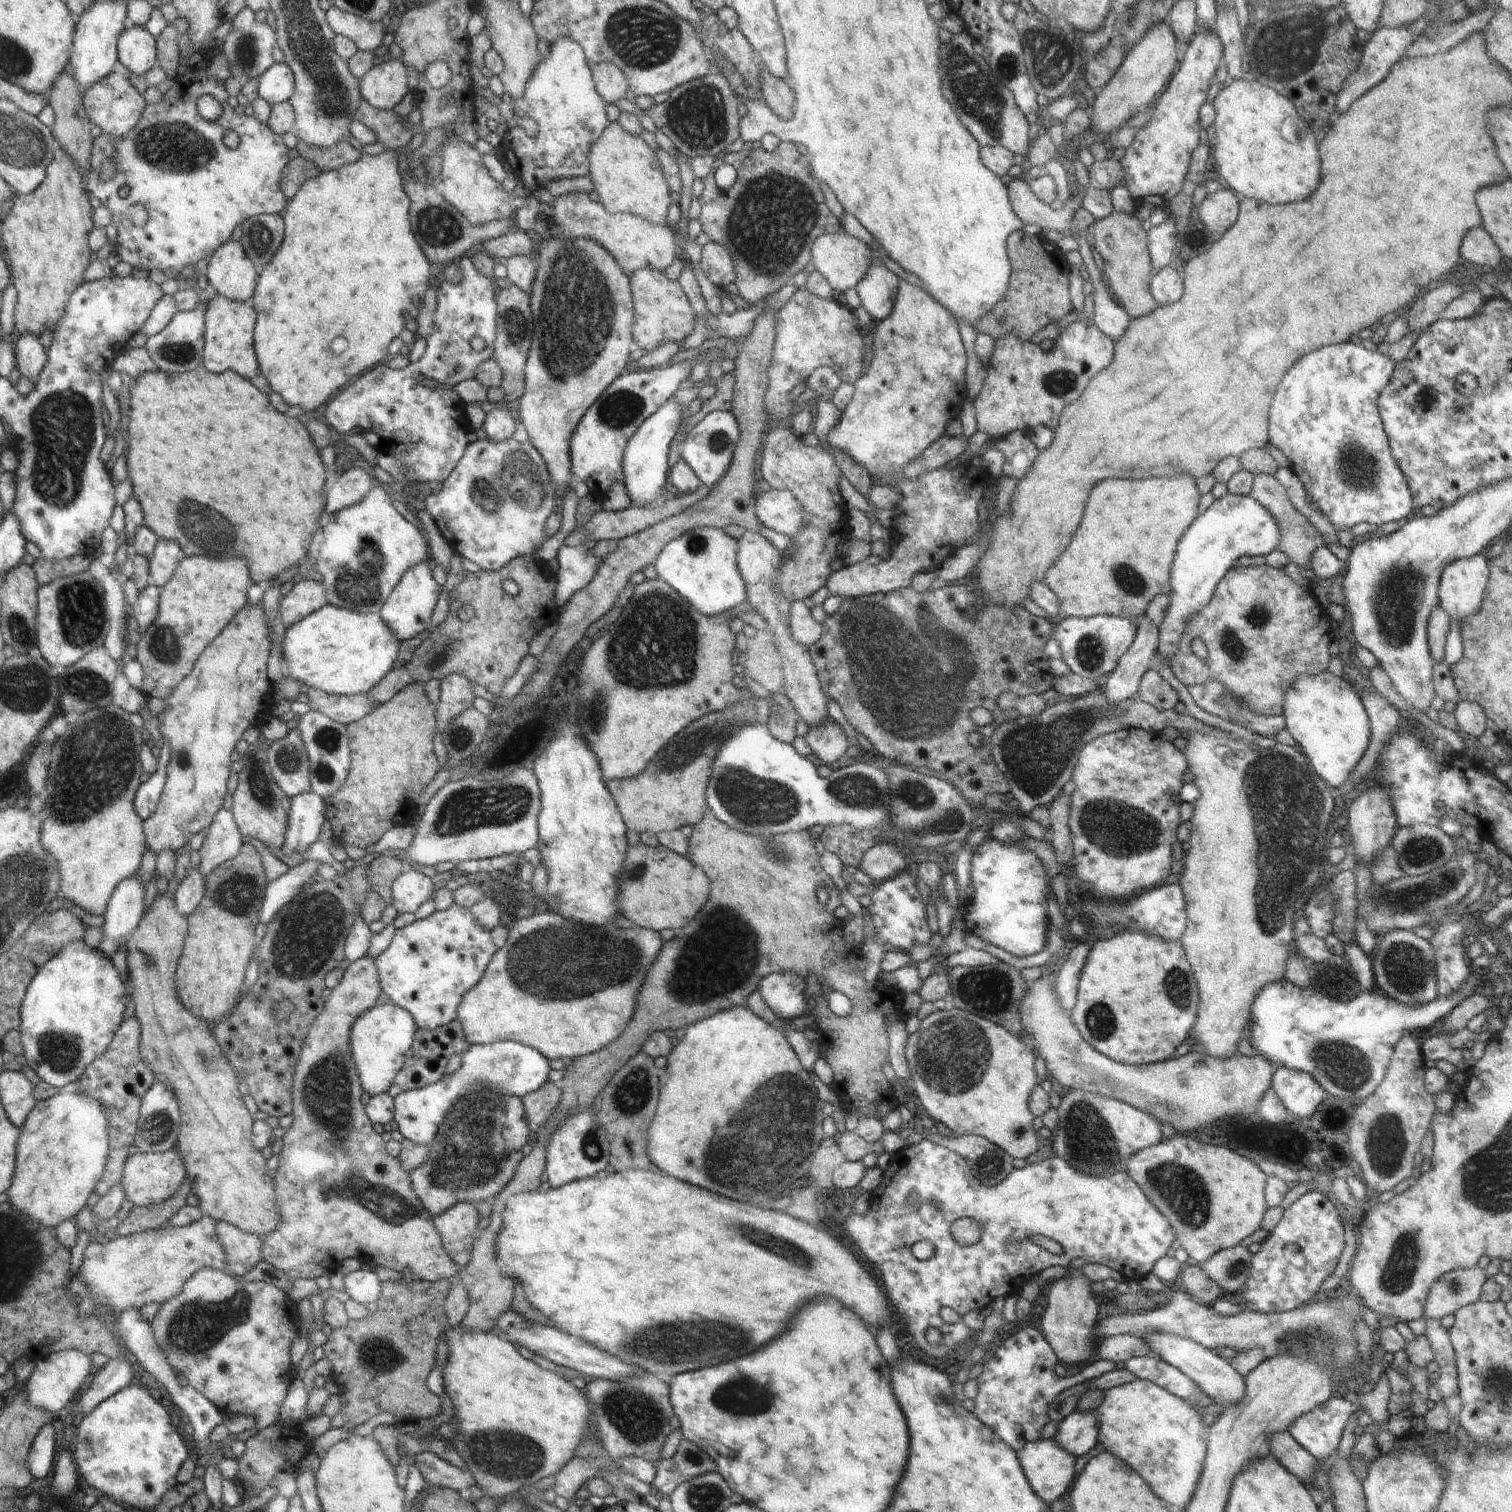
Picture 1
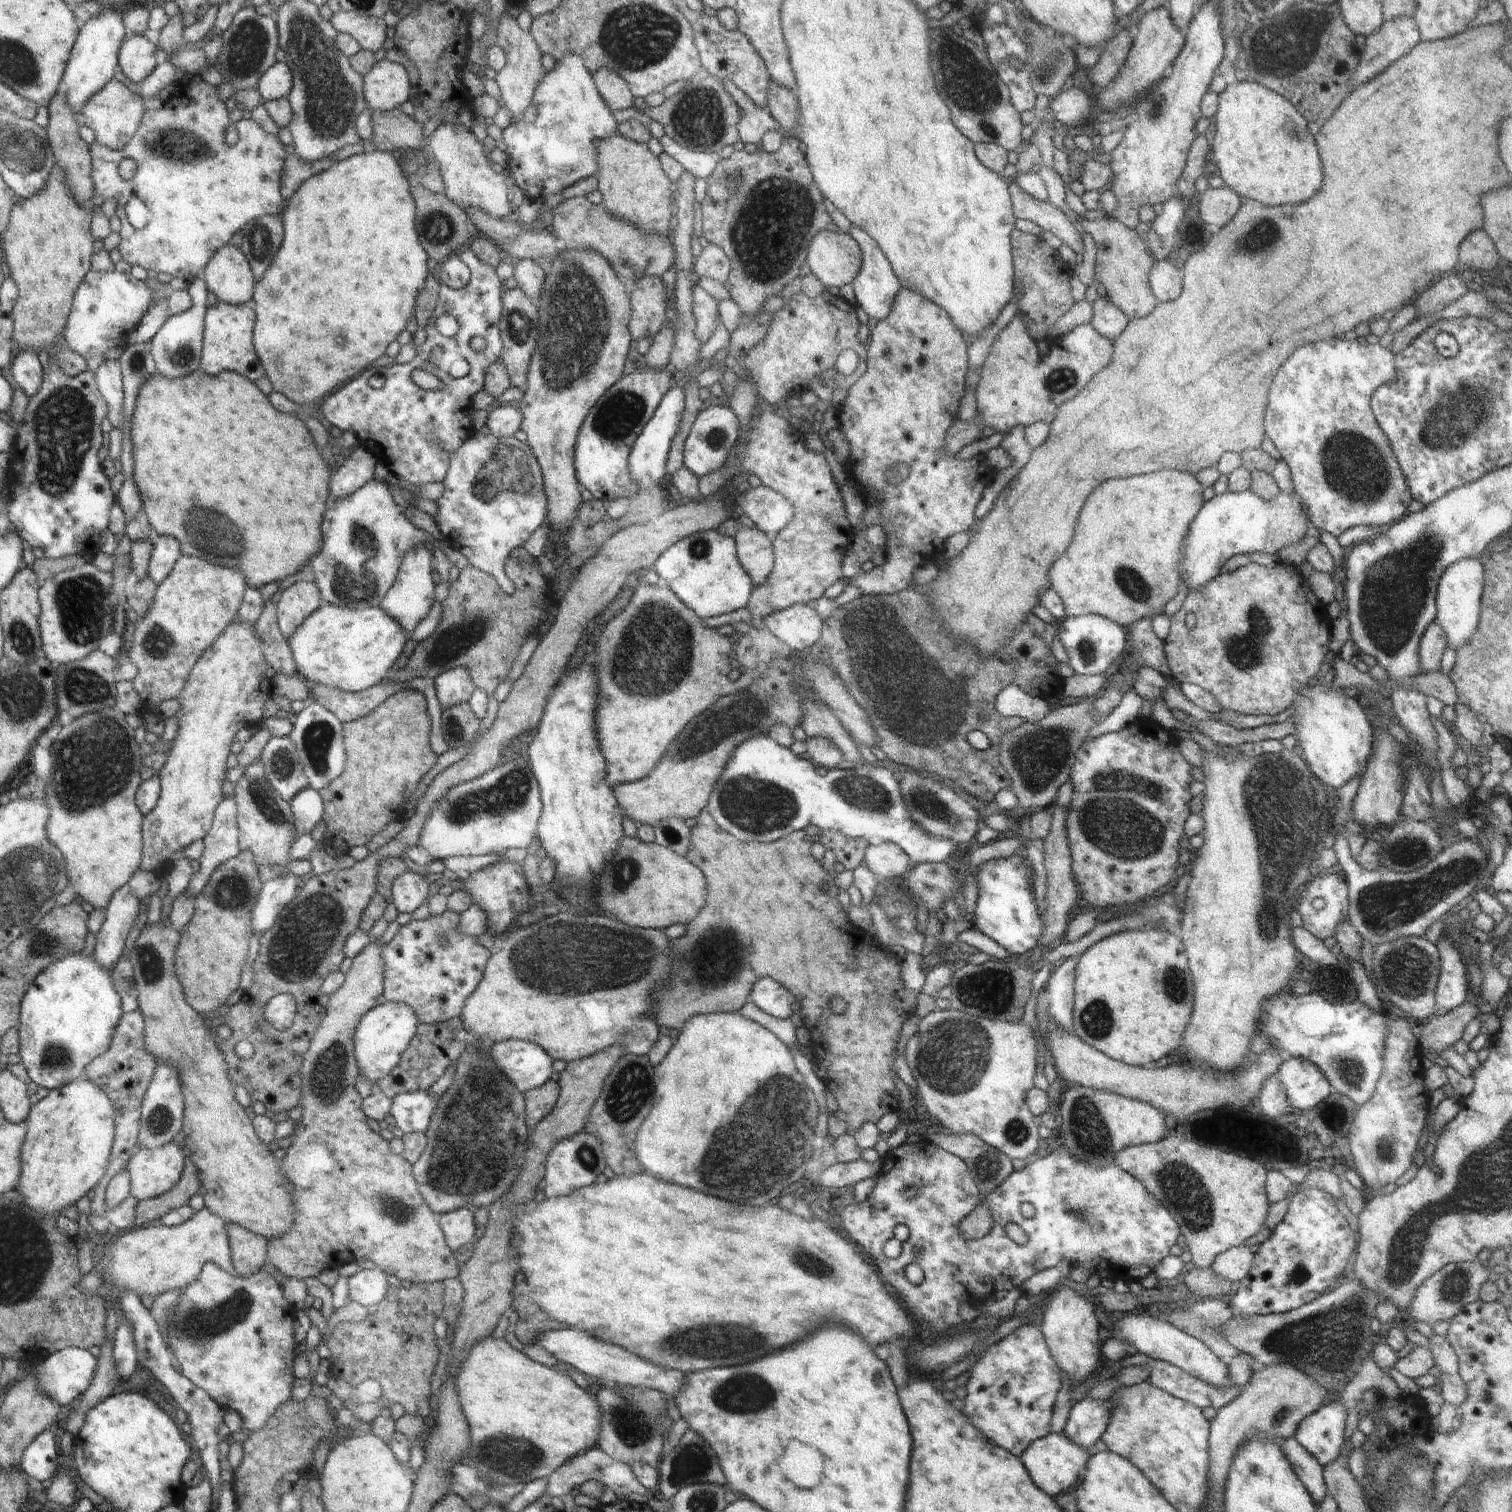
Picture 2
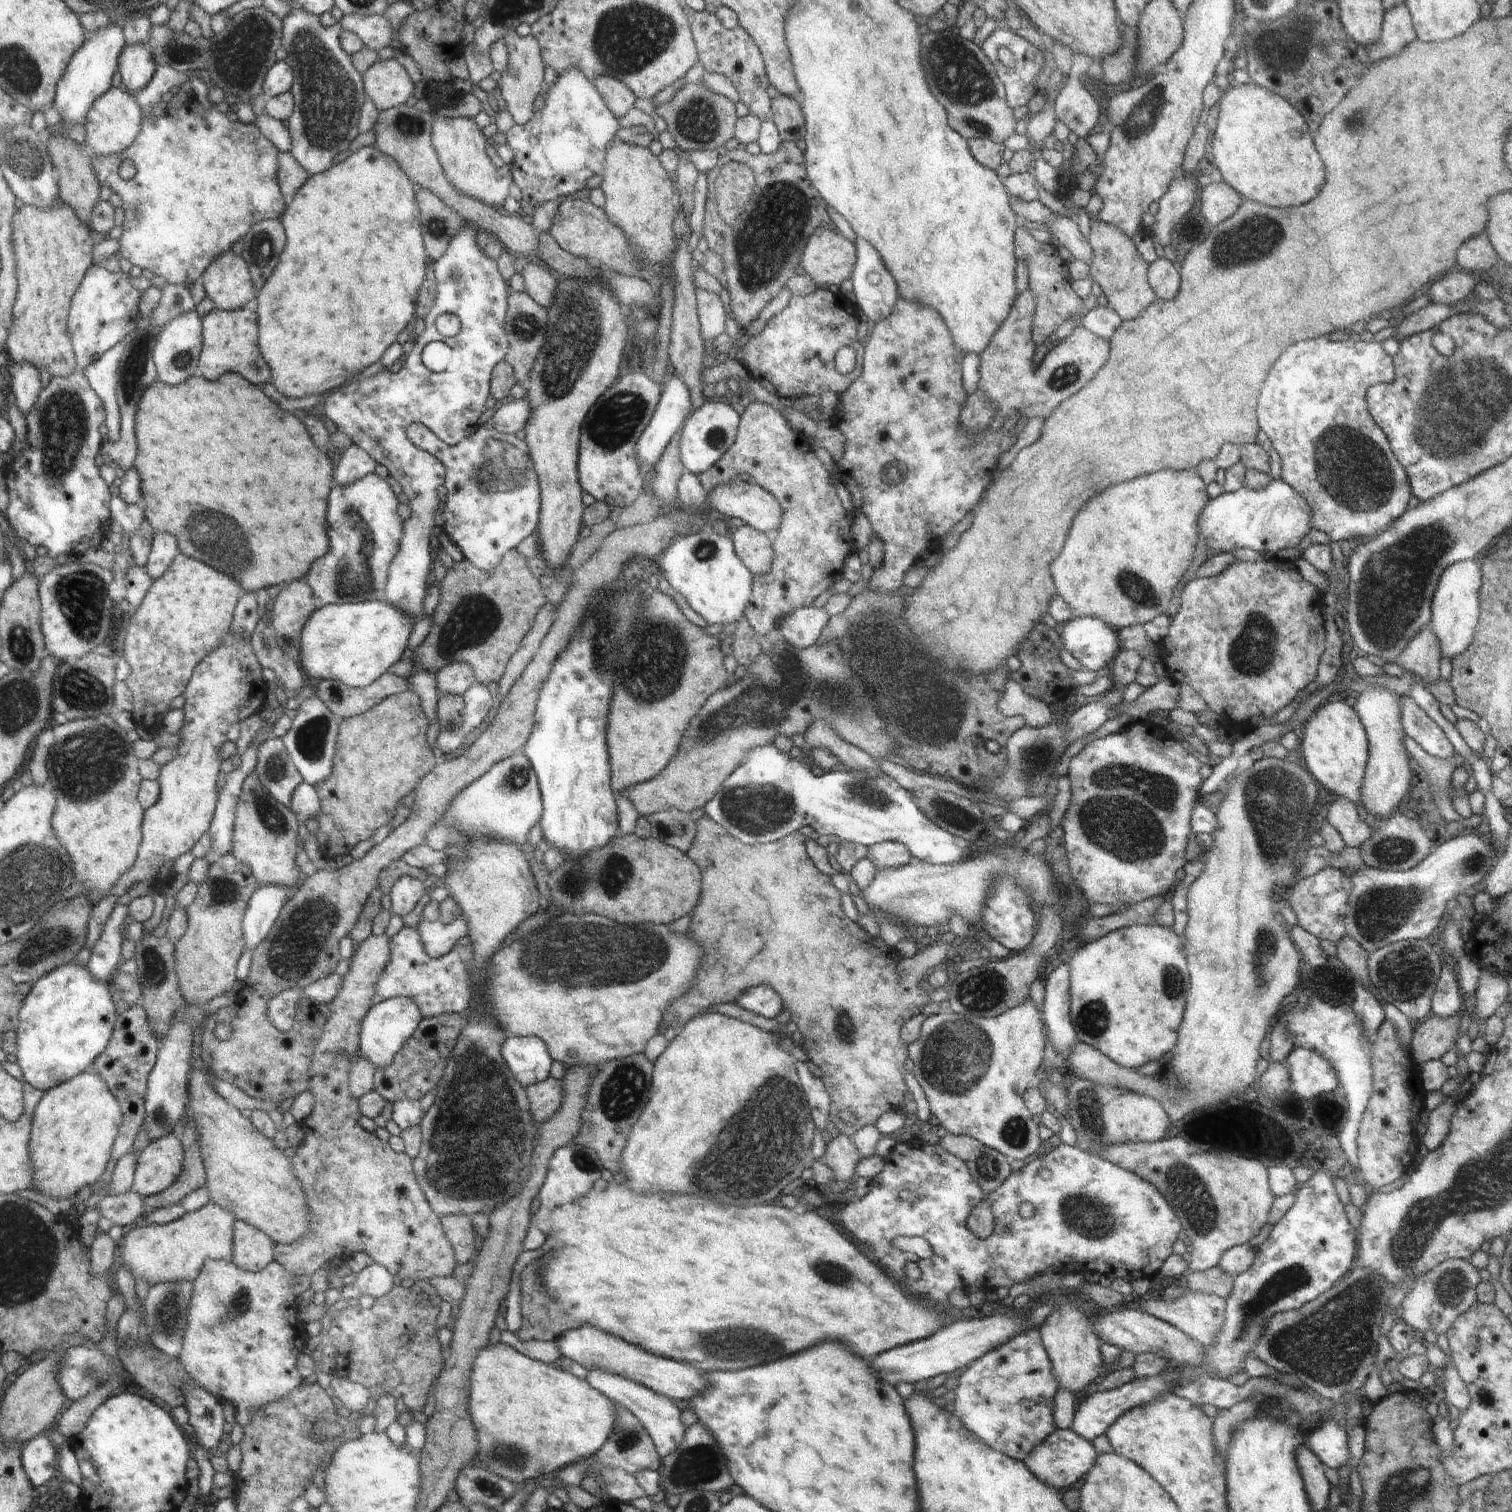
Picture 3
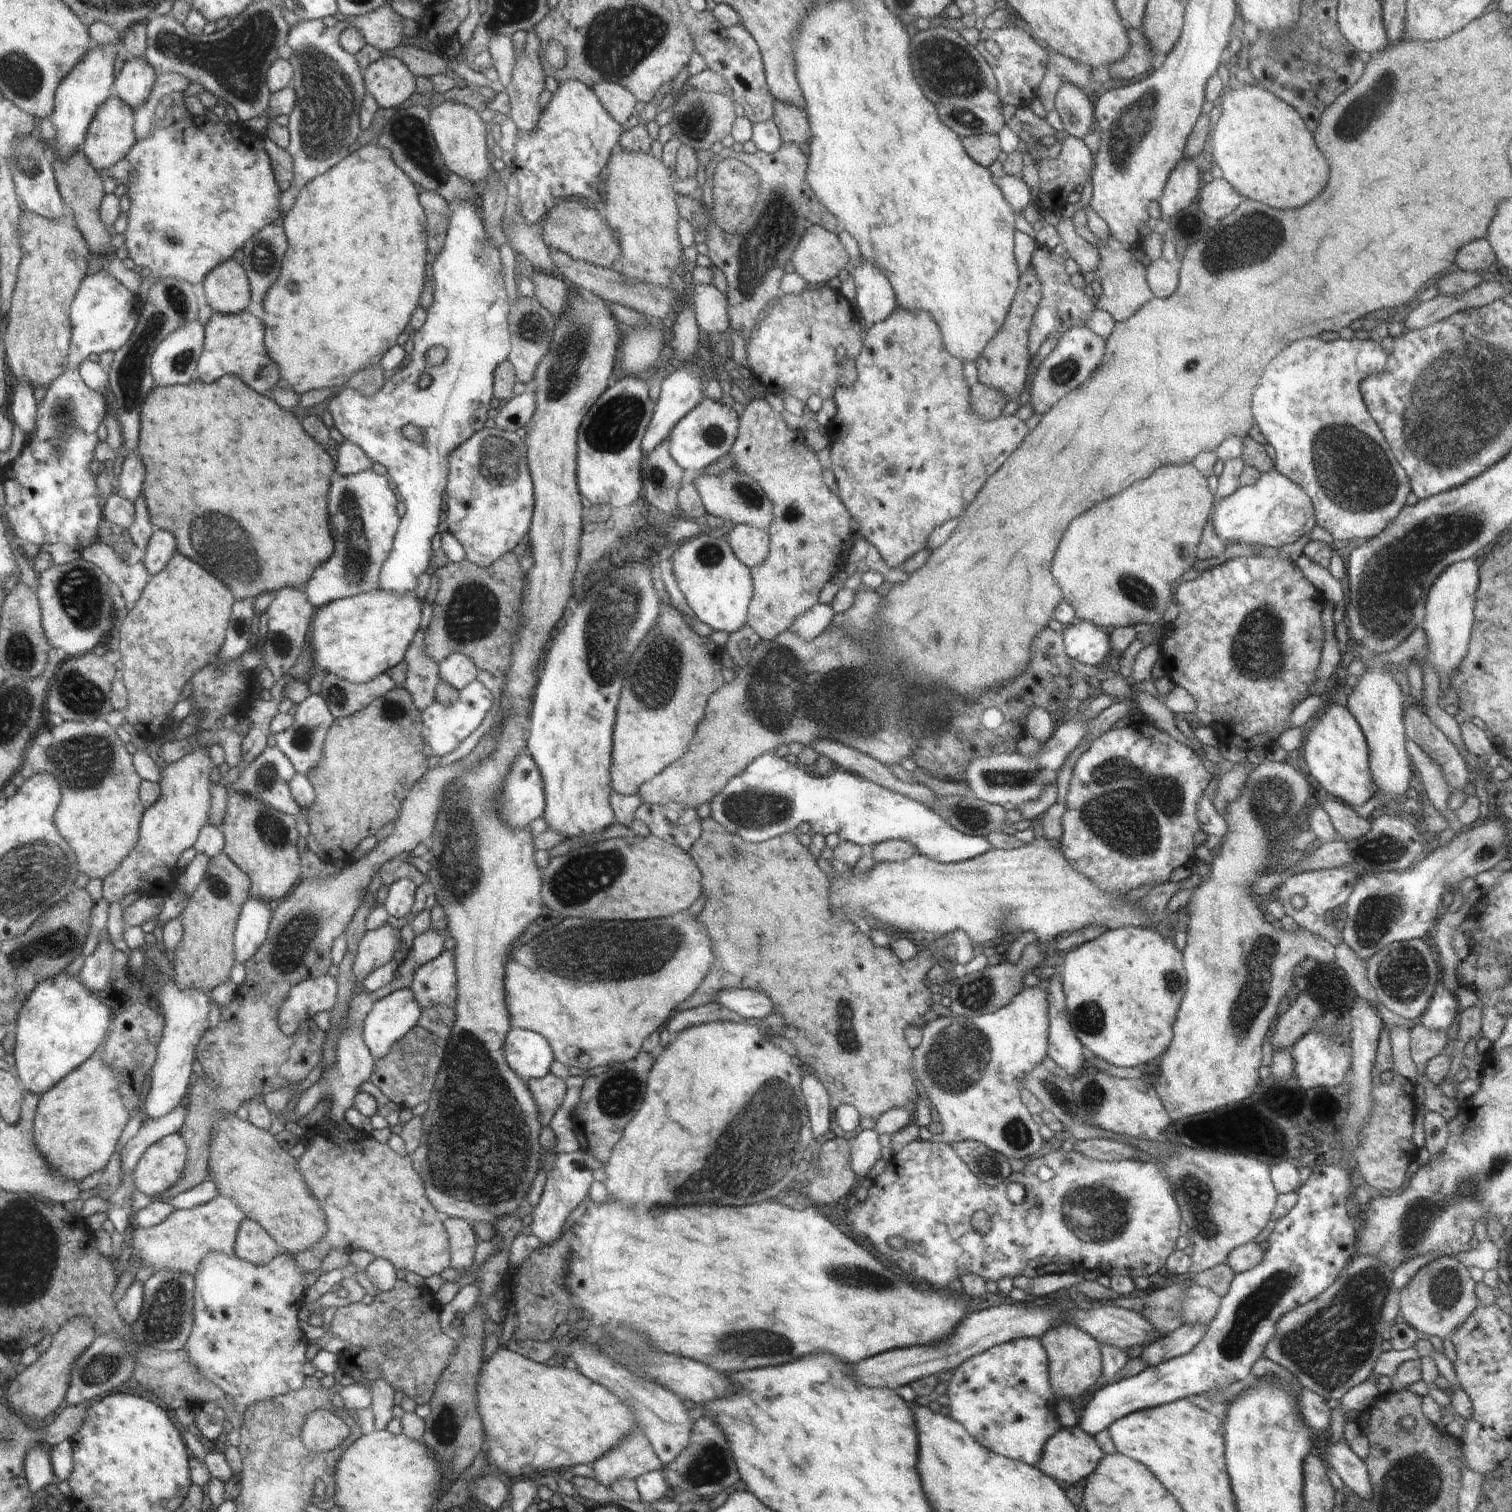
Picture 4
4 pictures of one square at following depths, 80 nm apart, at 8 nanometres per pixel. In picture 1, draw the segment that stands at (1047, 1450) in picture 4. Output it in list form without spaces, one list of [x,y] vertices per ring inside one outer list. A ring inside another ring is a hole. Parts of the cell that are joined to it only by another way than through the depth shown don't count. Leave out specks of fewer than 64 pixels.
[[[1052,1439],[1030,1441],[1017,1455],[1030,1484],[1038,1488],[1038,1496],[1050,1504],[1057,1498],[1066,1498],[1074,1480],[1076,1457],[1067,1453]]]

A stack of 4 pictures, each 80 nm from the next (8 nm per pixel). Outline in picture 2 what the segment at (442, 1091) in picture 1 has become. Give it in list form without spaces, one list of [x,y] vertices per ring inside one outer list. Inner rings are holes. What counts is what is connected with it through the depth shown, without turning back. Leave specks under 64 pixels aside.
[[[514,1039],[492,1044],[489,1056],[521,1093],[548,1082],[557,1065],[541,1046]],[[410,1091],[396,1095],[391,1104],[395,1126],[404,1134],[416,1133],[425,1136],[439,1106],[439,1098],[430,1091]]]

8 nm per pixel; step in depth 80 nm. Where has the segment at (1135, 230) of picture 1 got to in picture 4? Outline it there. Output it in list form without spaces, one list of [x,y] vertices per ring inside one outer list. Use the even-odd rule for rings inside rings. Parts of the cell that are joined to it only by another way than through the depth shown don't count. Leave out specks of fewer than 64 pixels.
[[[1082,210],[1072,217],[1072,220],[1078,234],[1084,240],[1096,246],[1099,252],[1099,265],[1094,274],[1096,274],[1096,278],[1103,288],[1103,298],[1100,298],[1095,306],[1099,309],[1110,310],[1110,314],[1116,320],[1128,320],[1144,302],[1148,302],[1152,298],[1152,291],[1147,281],[1146,267],[1142,264],[1142,261],[1134,259],[1131,253],[1132,250],[1128,250],[1116,237],[1110,235],[1106,244],[1098,242],[1096,235],[1086,225]]]

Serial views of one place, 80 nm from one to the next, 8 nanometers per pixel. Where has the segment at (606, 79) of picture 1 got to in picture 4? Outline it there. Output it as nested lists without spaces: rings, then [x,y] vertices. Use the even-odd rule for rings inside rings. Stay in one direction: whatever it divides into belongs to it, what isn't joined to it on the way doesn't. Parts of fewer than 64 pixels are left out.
[[[602,81],[594,86],[594,90],[606,110],[622,124],[635,111],[636,97],[627,88],[620,86],[620,84]]]

